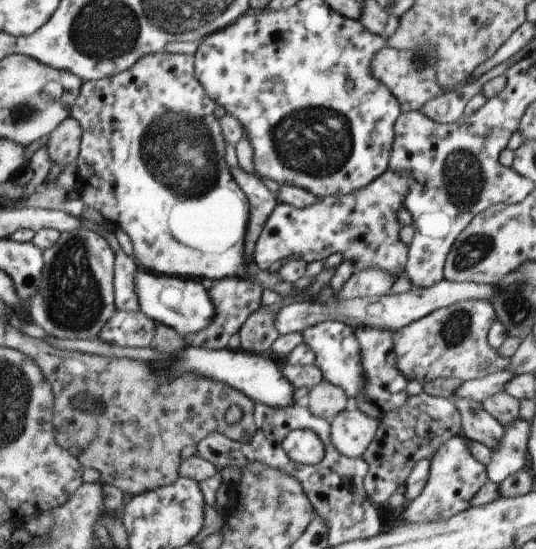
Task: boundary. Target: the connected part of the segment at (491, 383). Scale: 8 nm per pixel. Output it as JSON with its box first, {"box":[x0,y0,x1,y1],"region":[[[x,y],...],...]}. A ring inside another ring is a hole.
{"box":[453,368,518,404],"region":[[[506,368],[492,375],[486,375],[483,378],[466,380],[456,389],[453,397],[456,397],[456,399],[464,397],[464,399],[472,399],[472,401],[478,401],[478,403],[482,404],[484,399],[504,392],[506,383],[516,379],[516,377],[518,377],[518,373],[514,373],[514,371]]]}

